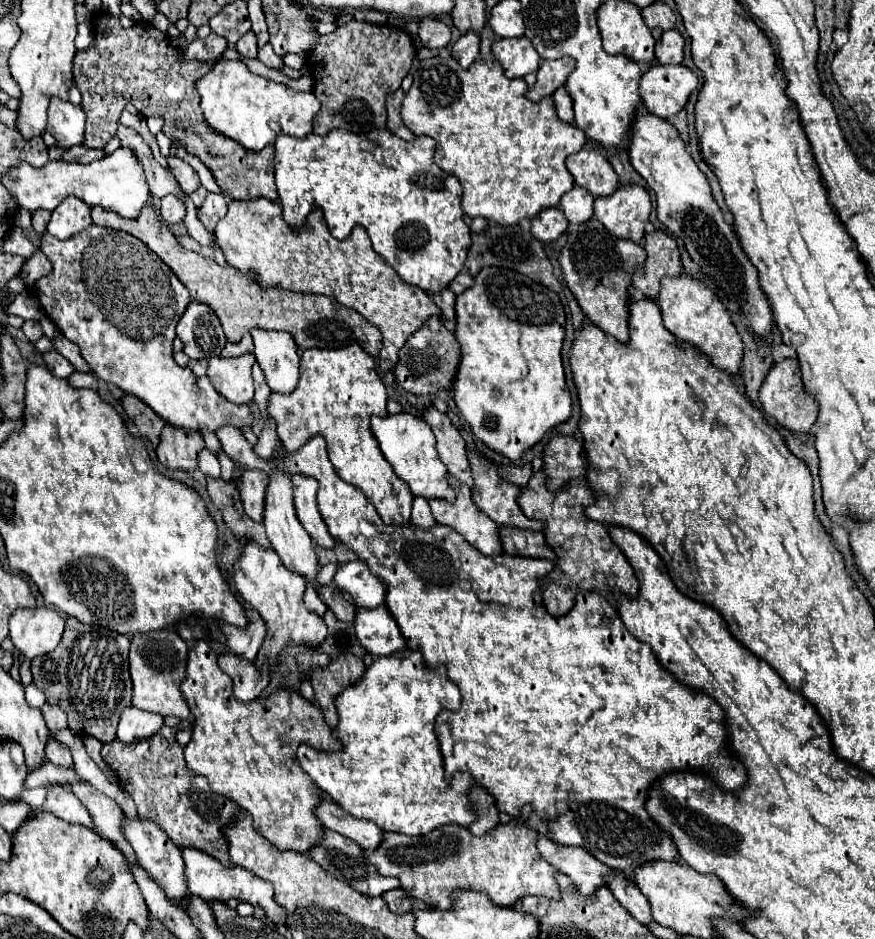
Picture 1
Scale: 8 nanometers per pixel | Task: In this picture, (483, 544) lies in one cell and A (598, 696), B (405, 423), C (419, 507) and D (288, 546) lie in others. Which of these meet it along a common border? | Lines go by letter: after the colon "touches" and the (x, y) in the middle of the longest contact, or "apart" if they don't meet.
A: touches (467, 542)
B: touches (446, 499)
C: touches (431, 512)
D: apart

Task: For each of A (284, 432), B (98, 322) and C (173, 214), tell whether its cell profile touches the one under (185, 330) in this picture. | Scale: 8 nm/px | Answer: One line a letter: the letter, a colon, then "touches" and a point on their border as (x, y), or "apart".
A: apart
B: touches (180, 319)
C: apart

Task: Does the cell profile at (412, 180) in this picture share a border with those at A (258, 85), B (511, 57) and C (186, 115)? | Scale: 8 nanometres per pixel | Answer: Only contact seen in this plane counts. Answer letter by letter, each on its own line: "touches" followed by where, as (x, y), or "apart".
A: touches (291, 136)
B: apart
C: touches (274, 171)

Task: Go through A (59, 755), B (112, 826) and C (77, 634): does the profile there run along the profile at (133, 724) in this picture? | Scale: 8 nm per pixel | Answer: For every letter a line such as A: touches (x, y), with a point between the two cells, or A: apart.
A: apart
B: apart
C: touches (118, 721)

